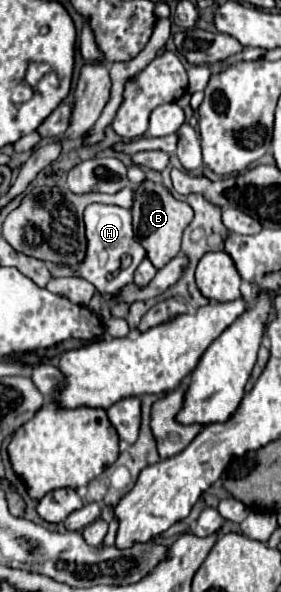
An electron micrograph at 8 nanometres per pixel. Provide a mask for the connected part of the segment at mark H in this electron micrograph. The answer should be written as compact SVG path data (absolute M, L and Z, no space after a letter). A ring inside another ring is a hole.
M90 204L84 212L86 220L86 238L88 238L88 252L82 264L74 266L78 270L78 276L88 280L98 292L102 294L114 294L120 292L120 288L128 282L132 282L132 274L140 260L146 256L146 250L134 240L132 232L132 214L126 208L120 206L108 206L108 204ZM128 254L132 258L132 264L128 268L120 268L120 256ZM112 272L116 276L108 278Z

